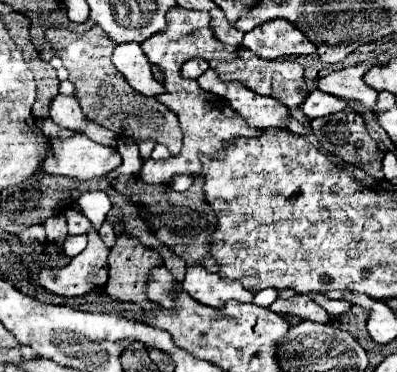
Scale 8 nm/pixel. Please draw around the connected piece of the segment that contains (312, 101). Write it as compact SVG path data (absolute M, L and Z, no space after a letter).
M315 89L313 93L309 93L309 97L305 99L305 103L303 103L303 113L307 115L307 117L327 117L327 115L333 115L333 113L337 113L337 111L341 111L341 109L345 109L347 107L347 103L343 101L343 99L339 99L339 97L333 97L333 95L329 95L329 93L323 93L323 91L319 91L319 89Z

